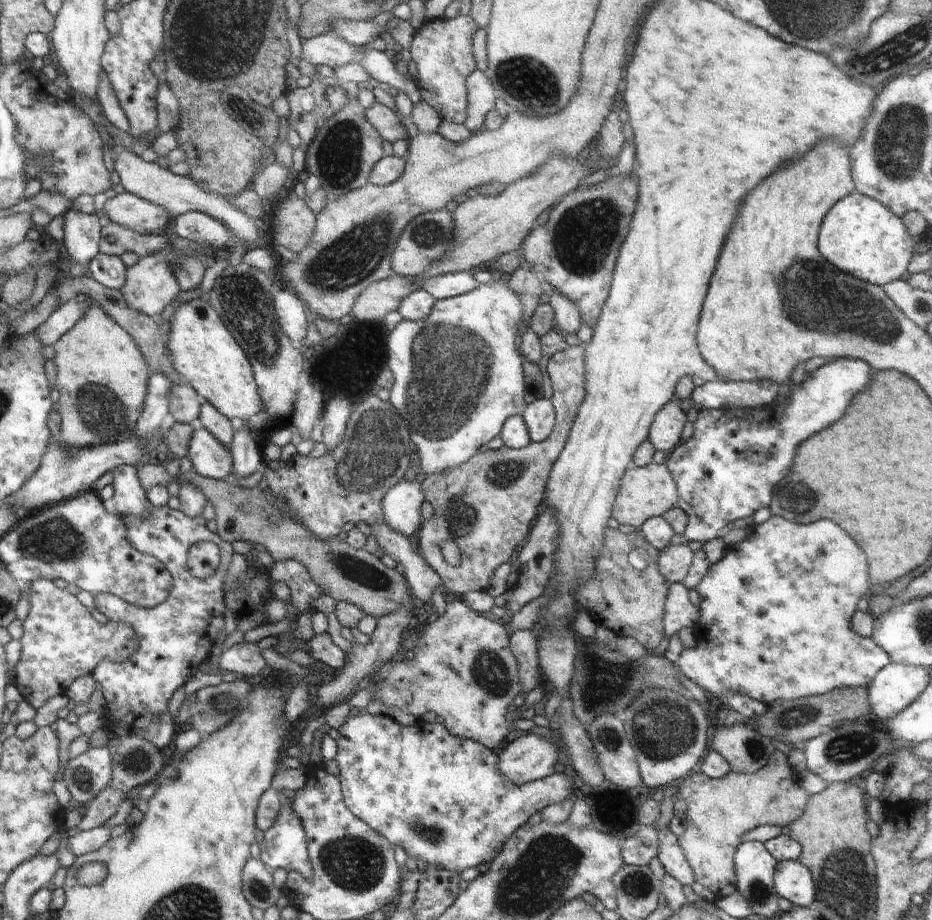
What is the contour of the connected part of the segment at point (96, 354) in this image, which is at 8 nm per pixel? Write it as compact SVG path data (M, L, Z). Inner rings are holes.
M93 303L88 307L88 310L84 313L84 316L80 319L80 322L67 332L55 345L55 357L53 358L55 365L57 366L57 383L56 386L61 392L59 412L63 417L62 431L58 437L62 438L63 443L67 445L82 446L82 445L99 445L100 443L120 443L124 440L132 439L137 434L139 428L140 419L143 417L144 411L147 408L147 398L149 395L149 382L151 380L152 368L149 362L145 358L143 350L140 348L136 339L115 319L107 313L107 310L96 303Z

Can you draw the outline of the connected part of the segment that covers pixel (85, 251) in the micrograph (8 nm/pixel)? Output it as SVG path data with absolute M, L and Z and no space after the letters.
M70 210L65 215L66 236L65 251L70 263L89 267L89 264L101 253L103 227L101 214L86 214Z

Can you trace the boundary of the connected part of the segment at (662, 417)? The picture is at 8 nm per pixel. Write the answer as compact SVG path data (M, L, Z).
M679 402L664 405L655 417L648 437L653 442L655 450L667 453L677 448L684 424L686 414L680 409Z

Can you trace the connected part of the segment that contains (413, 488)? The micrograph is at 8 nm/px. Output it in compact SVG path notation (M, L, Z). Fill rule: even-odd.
M402 480L391 486L383 498L383 517L392 530L405 537L415 538L422 521L420 506L425 501L421 485Z

